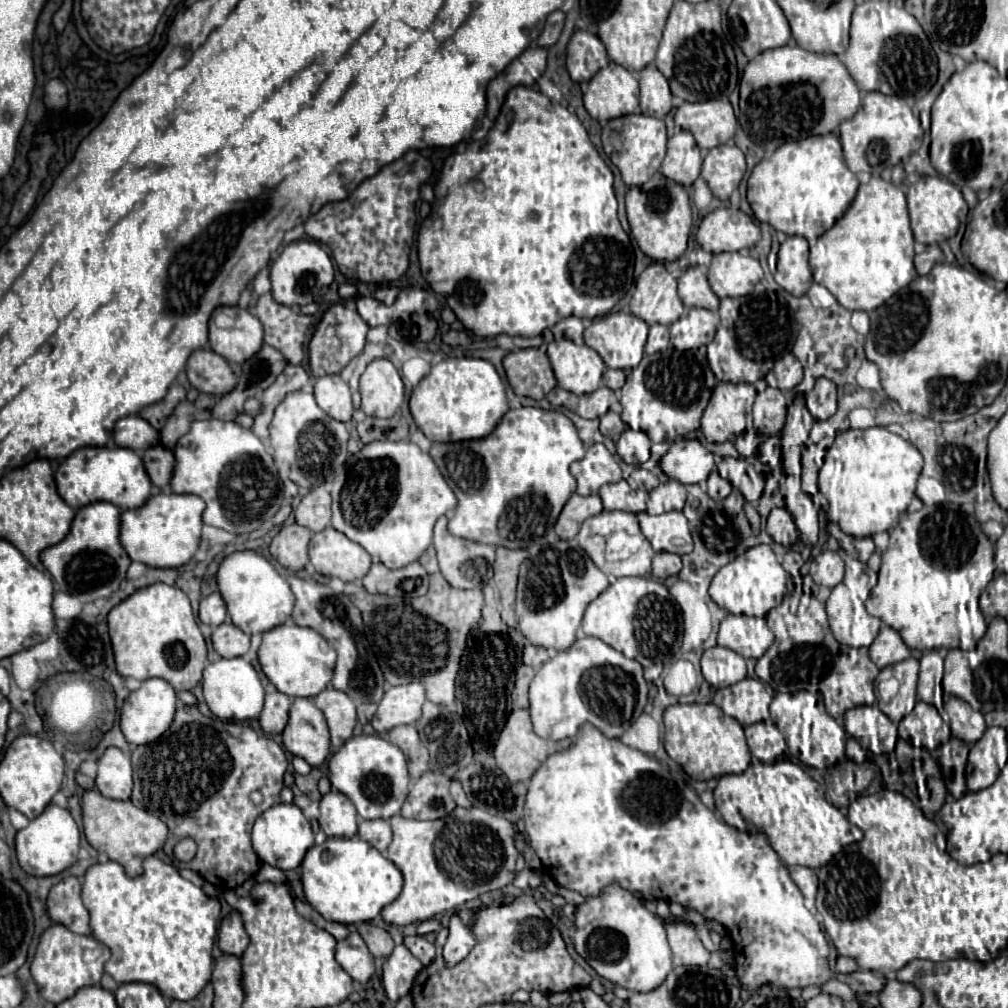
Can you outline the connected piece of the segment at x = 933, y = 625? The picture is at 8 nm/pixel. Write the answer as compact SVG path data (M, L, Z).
M953 503L923 507L921 511L907 513L893 527L889 549L883 553L879 581L875 589L871 589L865 606L869 614L879 617L883 623L893 627L909 649L925 651L925 649L945 647L945 649L960 648L964 651L974 649L977 644L975 650L965 651L965 655L967 655L967 663L971 667L973 679L983 679L981 669L985 667L985 661L987 661L987 639L984 636L987 635L987 624L979 608L979 597L987 587L987 583L991 581L993 571L995 571L993 545L983 535L973 515L967 515L959 505L953 505Z

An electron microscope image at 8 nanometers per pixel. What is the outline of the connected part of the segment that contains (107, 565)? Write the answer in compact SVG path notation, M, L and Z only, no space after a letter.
M91 503L77 511L69 535L41 553L41 563L63 593L75 595L83 603L89 603L105 599L119 589L121 579L125 579L127 567L131 565L131 559L119 541L119 517L121 511L113 503Z

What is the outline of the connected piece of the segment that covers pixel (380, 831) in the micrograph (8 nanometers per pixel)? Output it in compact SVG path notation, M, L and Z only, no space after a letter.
M383 819L361 821L357 837L371 843L377 851L381 851L385 855L389 843L391 843L391 825L389 825L389 821L383 821Z

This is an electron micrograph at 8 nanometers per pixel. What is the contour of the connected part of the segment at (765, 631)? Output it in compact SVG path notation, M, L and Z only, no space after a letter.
M727 615L719 627L717 635L719 647L731 649L741 657L759 659L773 643L773 633L767 627L765 619L745 617L745 615Z

